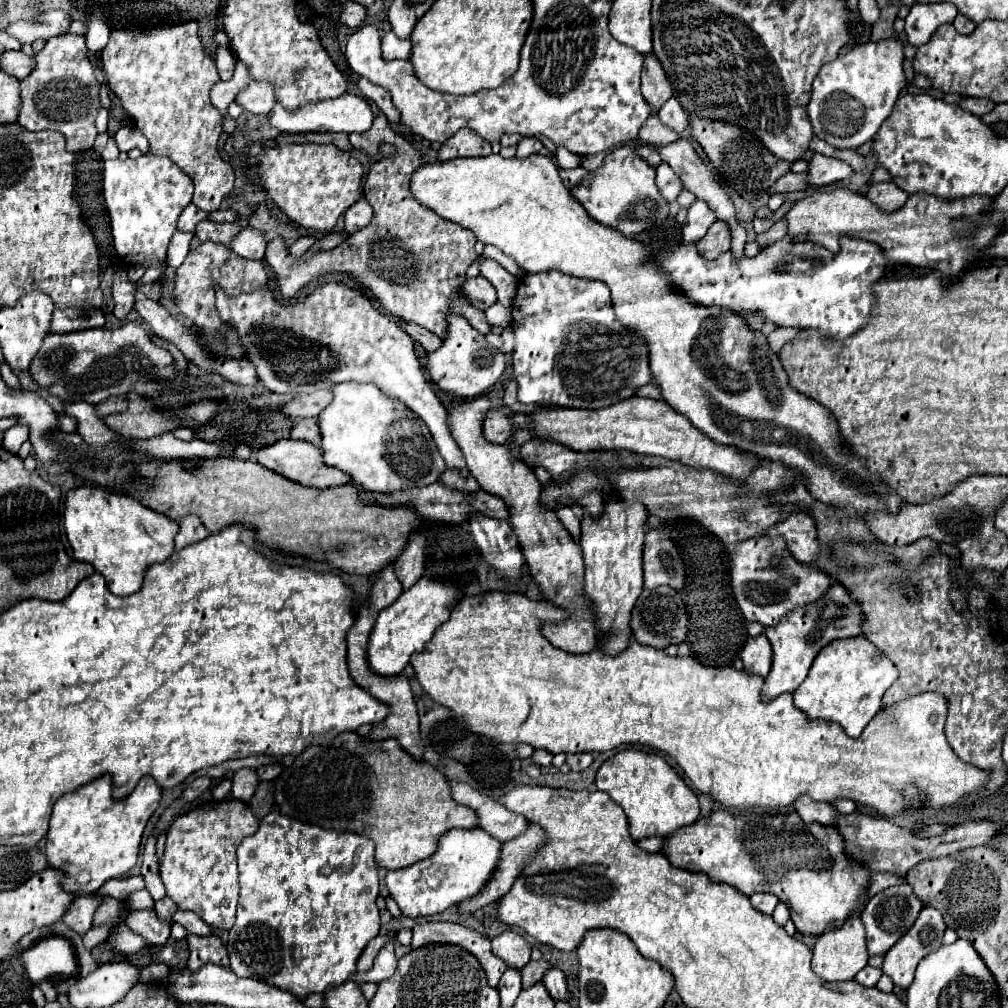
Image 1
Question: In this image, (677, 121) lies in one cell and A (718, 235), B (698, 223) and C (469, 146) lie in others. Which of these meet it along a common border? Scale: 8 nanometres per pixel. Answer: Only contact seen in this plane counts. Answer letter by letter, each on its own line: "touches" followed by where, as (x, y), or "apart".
A: apart
B: apart
C: apart

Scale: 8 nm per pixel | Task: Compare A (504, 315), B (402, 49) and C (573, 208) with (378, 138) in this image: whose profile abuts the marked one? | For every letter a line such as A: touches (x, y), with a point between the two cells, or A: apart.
A: touches (486, 319)
B: apart
C: touches (434, 210)

